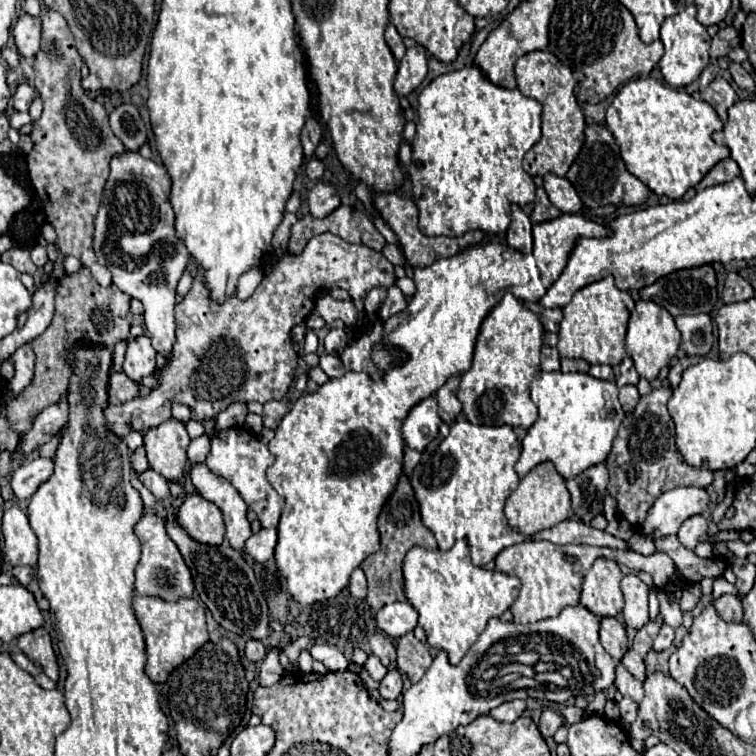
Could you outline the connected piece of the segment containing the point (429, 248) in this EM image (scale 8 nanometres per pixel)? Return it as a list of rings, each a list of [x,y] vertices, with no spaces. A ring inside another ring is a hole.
[[[376,193],[374,195],[374,207],[376,211],[382,215],[382,219],[390,225],[390,229],[396,233],[398,237],[398,243],[406,255],[406,261],[412,265],[412,267],[428,267],[432,265],[436,259],[440,257],[450,257],[450,255],[456,255],[458,251],[462,251],[464,247],[468,245],[476,245],[476,243],[482,243],[482,239],[486,239],[486,233],[484,231],[468,231],[460,237],[426,237],[420,233],[418,229],[418,207],[414,203],[414,199],[410,197],[404,197],[404,195],[396,195],[396,193]]]

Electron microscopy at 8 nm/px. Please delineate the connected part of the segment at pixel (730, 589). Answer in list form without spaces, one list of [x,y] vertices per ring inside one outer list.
[[[718,577],[718,579],[714,581],[714,593],[712,593],[712,595],[714,595],[714,599],[716,599],[716,597],[720,597],[720,595],[724,595],[724,593],[738,595],[740,599],[744,597],[744,595],[742,595],[742,593],[740,593],[740,591],[738,591],[734,585],[730,585],[730,583],[728,583],[724,577]]]

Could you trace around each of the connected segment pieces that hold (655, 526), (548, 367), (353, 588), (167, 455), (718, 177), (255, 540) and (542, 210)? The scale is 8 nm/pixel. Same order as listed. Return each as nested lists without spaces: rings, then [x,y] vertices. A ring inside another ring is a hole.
[[[678,487],[672,491],[664,491],[648,511],[642,525],[642,535],[652,539],[676,535],[680,525],[688,517],[702,513],[706,507],[708,493],[704,489]]]
[[[543,346],[540,361],[542,371],[560,371],[560,354],[556,347]]]
[[[354,569],[354,573],[350,575],[350,583],[348,583],[348,591],[352,597],[356,599],[364,599],[366,597],[366,577],[362,573],[362,569]]]
[[[174,417],[148,429],[144,435],[144,449],[150,467],[168,481],[182,481],[188,443],[190,439],[184,423]]]
[[[732,157],[722,159],[722,161],[718,161],[718,163],[716,163],[716,165],[714,165],[706,175],[704,175],[704,179],[698,183],[696,191],[702,191],[702,189],[712,187],[712,185],[716,185],[716,183],[732,181],[736,175],[740,175],[740,169],[738,169],[736,161],[734,161]]]
[[[260,529],[246,543],[246,553],[252,555],[258,563],[264,563],[274,557],[274,547],[278,541],[276,529]]]
[[[538,187],[538,189],[536,189],[534,211],[532,211],[532,215],[530,215],[532,223],[542,223],[542,221],[548,221],[548,219],[556,219],[560,213],[562,213],[562,211],[550,203],[544,187]]]

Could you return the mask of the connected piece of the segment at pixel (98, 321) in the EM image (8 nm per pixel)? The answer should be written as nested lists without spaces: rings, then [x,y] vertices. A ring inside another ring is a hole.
[[[82,265],[80,271],[68,277],[60,277],[56,285],[54,319],[42,335],[32,339],[32,349],[36,353],[34,381],[30,387],[22,391],[12,411],[14,415],[8,417],[8,421],[12,423],[12,429],[18,433],[28,433],[32,429],[36,415],[48,405],[56,403],[62,395],[66,395],[68,383],[74,375],[74,365],[66,359],[70,351],[74,351],[80,345],[82,347],[106,347],[112,351],[116,343],[132,341],[130,323],[132,323],[130,295],[124,295],[116,285],[100,287],[86,265]]]

